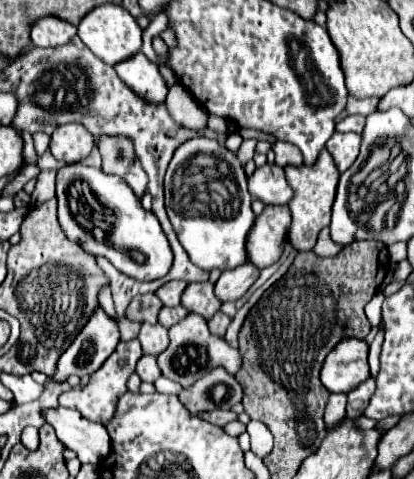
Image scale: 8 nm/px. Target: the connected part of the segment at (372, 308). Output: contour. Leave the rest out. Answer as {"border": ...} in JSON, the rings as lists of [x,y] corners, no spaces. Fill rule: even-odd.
{"border":[[[379,291],[379,293],[365,305],[365,314],[372,327],[375,327],[375,325],[378,326],[381,322],[381,303],[383,303],[383,299],[385,299],[385,295],[383,295],[383,291]]]}

